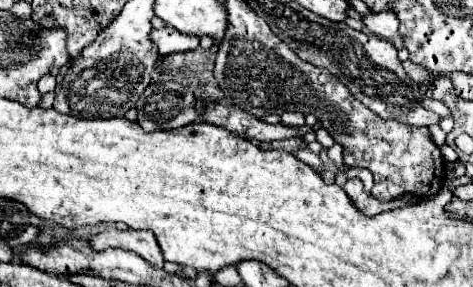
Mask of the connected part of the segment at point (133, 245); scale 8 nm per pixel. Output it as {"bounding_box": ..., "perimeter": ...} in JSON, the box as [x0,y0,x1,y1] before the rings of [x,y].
{"bounding_box":[90,227,164,269],"perimeter":[[[110,227],[108,231],[92,235],[90,245],[96,247],[98,251],[108,249],[108,247],[134,251],[136,255],[146,259],[152,267],[162,269],[162,265],[164,265],[164,257],[158,247],[158,241],[156,241],[154,233],[150,233],[150,231],[134,231],[134,229],[118,231],[116,227]]]}

